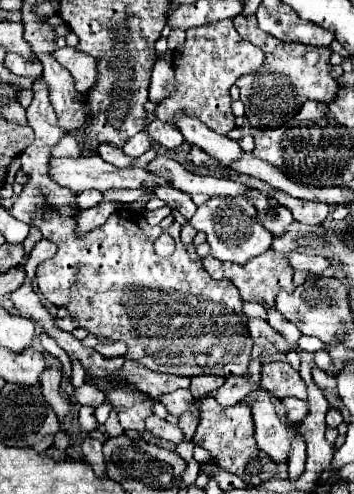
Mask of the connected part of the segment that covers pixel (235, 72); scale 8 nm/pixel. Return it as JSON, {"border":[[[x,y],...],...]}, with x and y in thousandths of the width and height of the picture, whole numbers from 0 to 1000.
{"border":[[[636,38],[528,59],[523,87],[500,95],[483,115],[494,140],[494,184],[472,200],[444,209],[444,241],[494,257],[494,249],[483,249],[483,233],[494,233],[494,225],[517,225],[523,233],[556,237],[619,273],[641,273],[653,261],[664,261],[647,180],[681,152],[726,144],[743,132],[743,103],[681,79],[653,38]]]}

